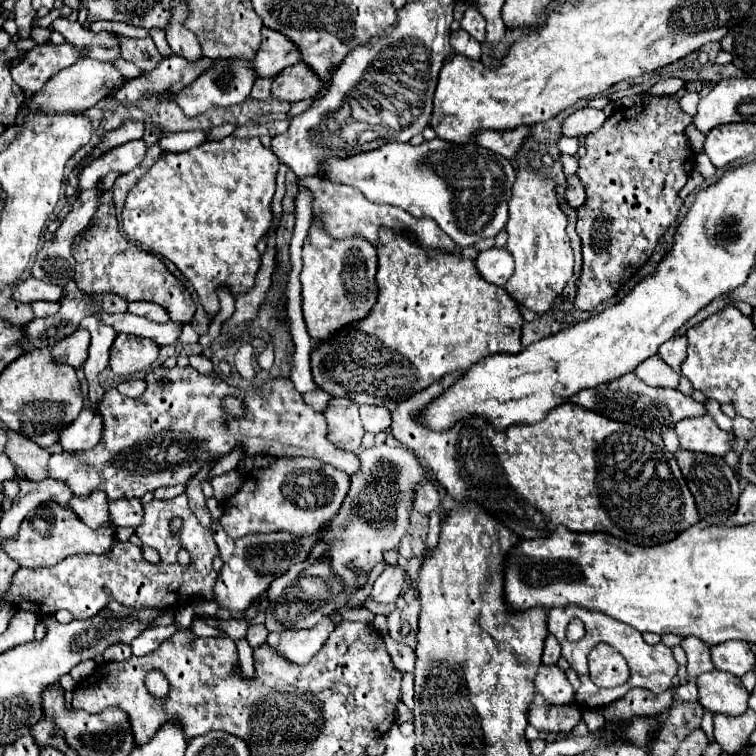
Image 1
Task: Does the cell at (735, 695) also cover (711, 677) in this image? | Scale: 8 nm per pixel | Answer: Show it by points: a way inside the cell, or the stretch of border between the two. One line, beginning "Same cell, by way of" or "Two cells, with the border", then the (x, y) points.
Same cell, by way of (722, 685)

